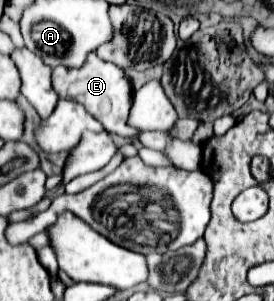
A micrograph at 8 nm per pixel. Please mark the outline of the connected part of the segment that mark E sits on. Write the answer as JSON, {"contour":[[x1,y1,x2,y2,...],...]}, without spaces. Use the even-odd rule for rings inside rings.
{"contour":[[89,53,83,67,69,69,69,67,55,67,51,71,51,83,59,99,71,99,81,103,109,133,117,133,121,137,137,137,137,129,129,129,125,125,125,117,129,113,133,89,131,81,125,75,125,71,113,63,101,61,95,53]]}

